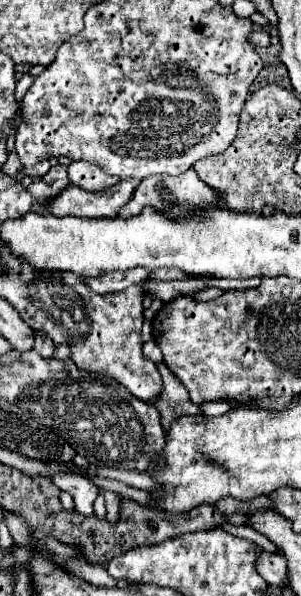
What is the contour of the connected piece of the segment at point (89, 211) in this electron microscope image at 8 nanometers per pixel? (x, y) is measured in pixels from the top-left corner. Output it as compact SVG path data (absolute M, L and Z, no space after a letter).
M126 179L116 183L110 191L102 193L88 193L74 185L66 187L58 197L50 199L48 203L36 203L32 207L34 213L48 213L48 215L76 215L76 217L118 217L118 211L136 189L134 179Z

